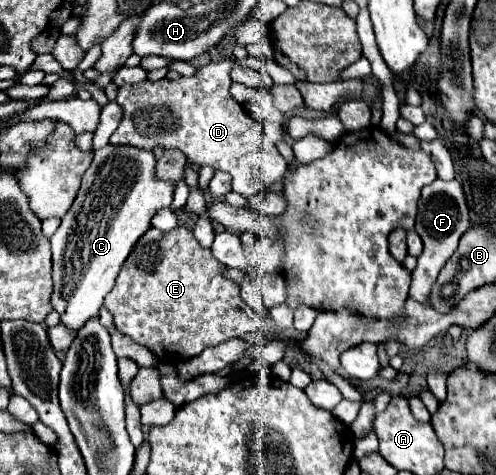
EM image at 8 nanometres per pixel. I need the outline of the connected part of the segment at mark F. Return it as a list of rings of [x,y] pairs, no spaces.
[[[435,180],[433,184],[427,184],[423,188],[419,206],[417,206],[417,218],[415,218],[415,232],[423,240],[423,254],[417,258],[417,268],[413,272],[413,282],[411,282],[411,290],[409,290],[409,296],[413,300],[427,306],[427,298],[429,298],[431,286],[435,284],[435,280],[439,276],[439,270],[445,266],[447,258],[455,252],[459,238],[463,236],[463,232],[469,226],[471,226],[469,208],[465,202],[463,188],[457,180],[449,180],[449,182]]]

